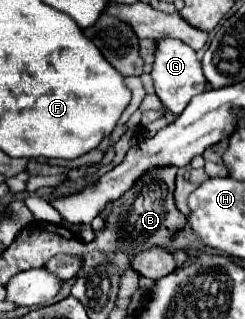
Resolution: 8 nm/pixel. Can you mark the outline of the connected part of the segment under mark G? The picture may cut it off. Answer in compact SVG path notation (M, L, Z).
M161 39L157 43L157 53L155 53L155 63L153 63L153 81L155 81L155 93L159 95L163 107L171 113L171 115L181 115L183 109L187 107L187 103L203 93L207 89L207 79L201 71L201 61L197 59L195 51L191 47L187 47L183 41L177 39Z

